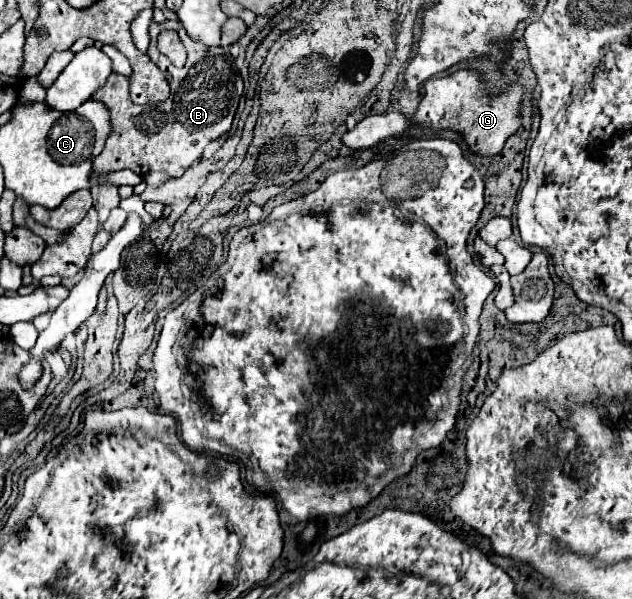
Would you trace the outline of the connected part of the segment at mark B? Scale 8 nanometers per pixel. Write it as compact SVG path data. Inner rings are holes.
M153 20L149 56L167 74L171 94L163 102L149 102L137 106L131 100L129 80L121 74L113 74L107 84L99 92L95 92L93 100L103 102L111 114L111 134L101 156L97 156L93 162L95 172L129 168L143 176L153 170L167 170L173 178L177 178L195 160L201 158L201 152L211 140L229 132L233 124L235 110L243 96L243 80L237 78L237 86L233 64L235 58L223 46L205 46L193 42L179 20L165 20L161 24ZM165 28L177 30L187 48L187 64L183 68L175 68L169 58L157 48L157 36Z

